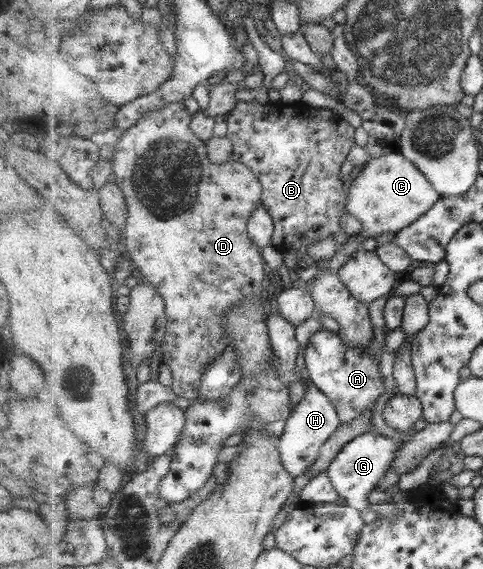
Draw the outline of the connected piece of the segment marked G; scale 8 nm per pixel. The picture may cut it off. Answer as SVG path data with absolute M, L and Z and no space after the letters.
M371 431L355 437L353 441L343 447L326 472L340 497L346 499L349 507L359 511L369 509L369 505L371 505L367 500L369 493L378 490L380 481L387 475L387 472L392 470L393 461L396 461L395 457L401 446L400 441Z

